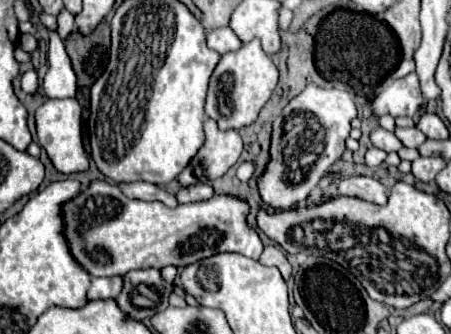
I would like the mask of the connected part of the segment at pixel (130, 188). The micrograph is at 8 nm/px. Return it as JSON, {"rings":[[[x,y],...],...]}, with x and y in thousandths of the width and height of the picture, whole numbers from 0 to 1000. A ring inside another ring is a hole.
{"rings":[[[299,542],[299,548],[264,548],[264,566],[290,590],[290,596],[313,596],[313,602],[357,602],[375,620],[388,620],[392,614],[392,596],[388,584],[361,572],[357,560],[339,554],[339,548],[322,548],[322,542]]]}

